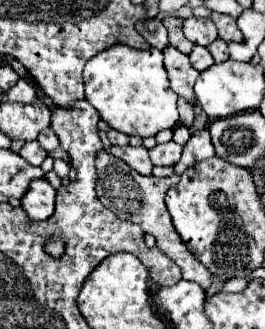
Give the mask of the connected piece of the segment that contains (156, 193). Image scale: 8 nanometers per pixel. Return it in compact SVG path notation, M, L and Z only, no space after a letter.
M100 151L98 159L96 159L96 169L98 169L98 183L96 183L96 193L100 197L100 201L104 203L104 207L108 207L110 211L114 211L120 219L138 223L146 233L156 237L156 245L180 267L182 271L182 279L186 281L196 281L204 291L208 291L210 283L212 283L212 273L184 247L184 241L180 239L180 235L176 235L176 229L170 221L170 213L164 205L164 197L166 191L170 187L176 187L178 183L178 175L170 175L164 179L158 177L144 177L140 173L136 173L134 169L130 169L128 165L124 165L120 159L112 157L108 151Z

